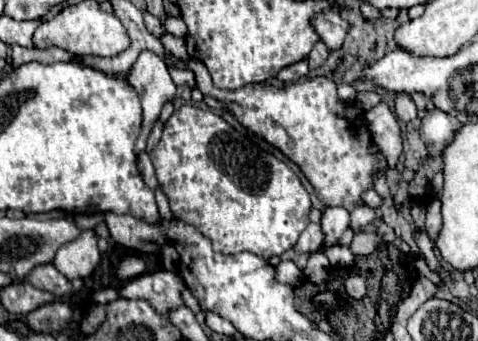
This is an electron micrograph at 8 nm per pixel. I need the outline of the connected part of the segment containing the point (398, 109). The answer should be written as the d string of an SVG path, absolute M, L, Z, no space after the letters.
M405 92L397 94L397 98L395 98L395 114L403 122L411 122L411 120L417 118L417 108L415 108L409 94L405 94Z

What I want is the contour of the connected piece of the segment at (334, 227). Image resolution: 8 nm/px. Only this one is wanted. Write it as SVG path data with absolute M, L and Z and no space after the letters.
M327 208L321 218L321 228L325 232L325 244L333 246L339 242L341 234L347 230L351 218L345 208Z

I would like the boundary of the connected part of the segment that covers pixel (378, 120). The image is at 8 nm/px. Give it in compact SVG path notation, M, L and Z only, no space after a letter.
M379 102L375 108L365 112L365 120L373 142L379 146L381 154L387 160L387 166L395 168L397 158L401 156L401 132L395 114L385 102Z

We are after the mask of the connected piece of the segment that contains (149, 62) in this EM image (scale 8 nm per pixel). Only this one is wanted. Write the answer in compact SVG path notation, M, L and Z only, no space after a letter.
M147 50L141 52L137 62L133 64L127 82L137 90L143 108L141 134L135 142L135 154L141 154L145 150L149 132L155 126L163 106L177 98L177 86L173 84L161 56Z

